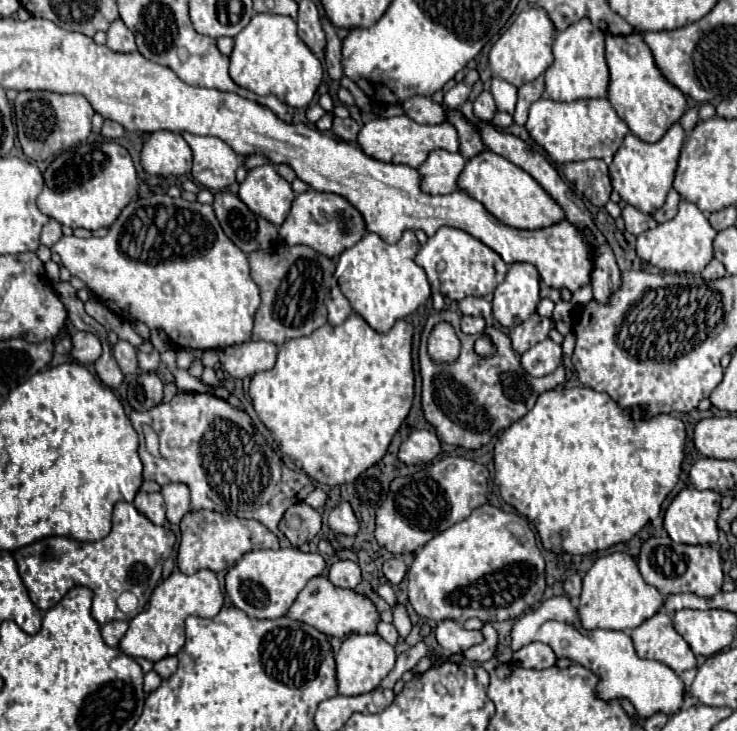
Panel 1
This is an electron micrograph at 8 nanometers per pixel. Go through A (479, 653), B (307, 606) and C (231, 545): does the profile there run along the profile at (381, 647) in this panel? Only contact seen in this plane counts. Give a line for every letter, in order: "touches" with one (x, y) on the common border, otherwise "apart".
A: apart
B: touches (359, 633)
C: apart

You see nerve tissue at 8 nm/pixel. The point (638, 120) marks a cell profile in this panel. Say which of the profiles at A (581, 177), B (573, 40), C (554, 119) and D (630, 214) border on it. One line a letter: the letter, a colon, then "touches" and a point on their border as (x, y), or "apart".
A: apart
B: touches (607, 66)
C: touches (617, 114)
D: apart

